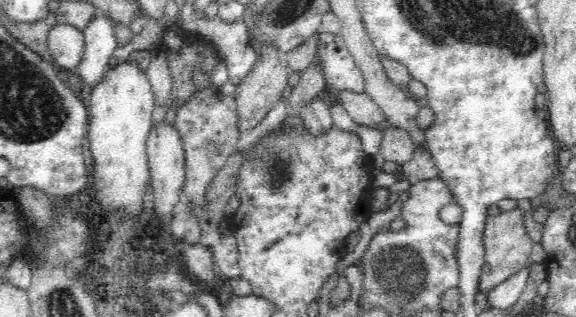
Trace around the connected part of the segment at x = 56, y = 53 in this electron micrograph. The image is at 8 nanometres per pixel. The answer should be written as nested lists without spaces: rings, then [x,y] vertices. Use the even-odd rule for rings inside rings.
[[[58,23],[51,28],[47,43],[47,58],[59,71],[76,71],[85,50],[83,31]]]

